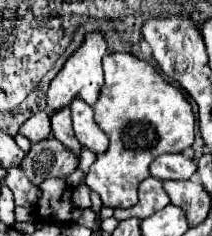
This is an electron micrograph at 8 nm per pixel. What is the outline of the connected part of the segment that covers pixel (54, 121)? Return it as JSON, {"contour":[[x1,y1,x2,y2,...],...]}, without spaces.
{"contour":[[61,109,61,113,55,113,51,117,51,133,53,137,65,147,69,149,77,159,81,157,81,143,75,139,73,129,71,129,71,111,69,109]]}

